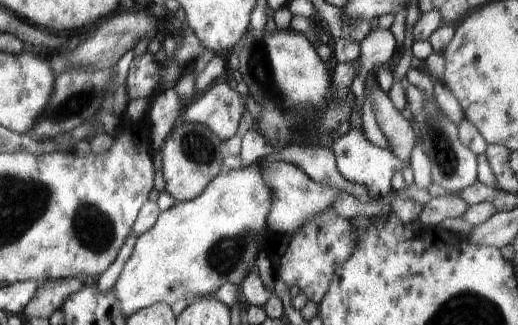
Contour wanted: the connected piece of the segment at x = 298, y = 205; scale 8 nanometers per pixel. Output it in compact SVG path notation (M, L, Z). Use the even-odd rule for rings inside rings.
M264 161L255 163L259 168L262 179L271 193L270 211L267 217L269 232L296 233L303 224L316 214L333 207L339 191L336 188L326 189L314 183L306 174L295 165L285 161Z

